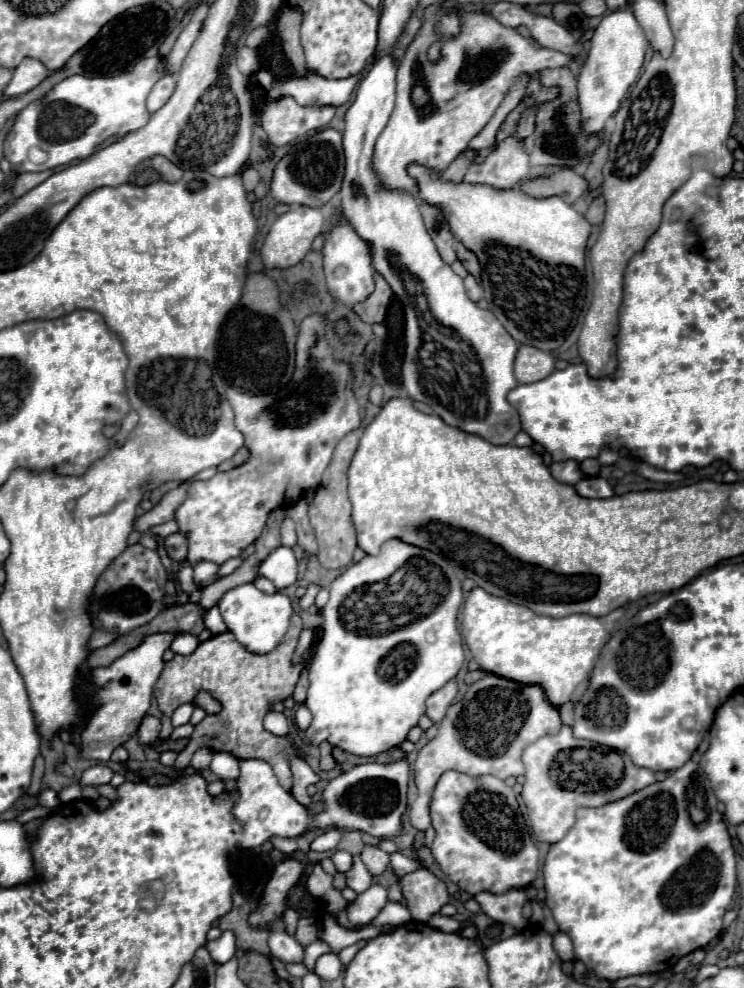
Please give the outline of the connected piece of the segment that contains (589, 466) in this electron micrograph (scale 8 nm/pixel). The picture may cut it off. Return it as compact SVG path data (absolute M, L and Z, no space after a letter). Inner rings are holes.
M584 459L580 463L580 469L582 469L584 477L596 477L600 473L600 463L596 459Z

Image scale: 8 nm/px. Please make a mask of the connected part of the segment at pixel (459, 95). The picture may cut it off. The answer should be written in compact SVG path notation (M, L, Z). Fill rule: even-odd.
M452 1L426 7L420 31L400 59L396 107L374 149L374 169L388 189L404 189L418 195L416 181L406 173L408 163L444 171L448 163L466 149L468 141L482 131L522 75L530 81L544 69L564 67L572 61L564 53L534 45L516 29L498 23L492 13L486 11L462 11L460 33L444 39L438 33L438 15L440 11L454 9L458 9L458 3ZM436 41L442 43L440 59L430 61L428 47Z

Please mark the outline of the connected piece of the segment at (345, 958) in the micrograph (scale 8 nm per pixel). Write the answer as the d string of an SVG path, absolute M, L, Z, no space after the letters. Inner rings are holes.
M362 940L359 941L358 943L356 943L356 945L350 945L344 949L342 949L342 951L340 951L340 953L338 953L338 957L340 957L340 961L342 961L342 965L344 965L344 967L346 967L346 965L348 965L348 963L350 963L350 961L352 961L352 957L354 957L354 955L356 955L356 953L358 953L358 949L361 949L362 947L364 947L364 945L366 945L367 941L366 940Z

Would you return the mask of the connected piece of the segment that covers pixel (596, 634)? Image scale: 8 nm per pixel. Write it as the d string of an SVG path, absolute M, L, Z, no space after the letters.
M476 587L466 599L460 627L462 637L482 671L524 685L540 685L548 701L560 707L570 701L572 691L590 677L600 649L610 639L626 611L628 605L622 605L604 617L576 613L554 619L536 615L524 605L516 605L504 597L494 597Z

